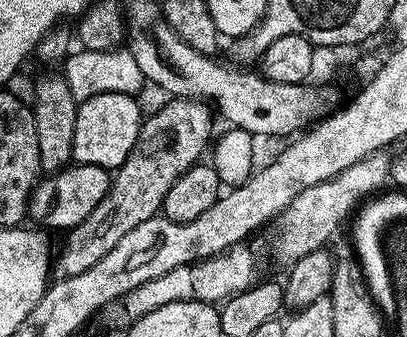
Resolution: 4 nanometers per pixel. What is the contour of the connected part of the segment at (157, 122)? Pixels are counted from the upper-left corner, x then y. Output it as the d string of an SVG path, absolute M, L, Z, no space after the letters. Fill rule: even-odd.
M171 98L164 108L159 108L151 117L144 119L139 125L137 142L133 150L129 150L129 158L121 167L114 169L111 176L111 189L97 202L97 210L85 218L75 228L66 233L63 249L58 249L53 260L53 268L60 277L85 274L89 266L97 266L129 230L141 226L141 222L149 222L149 218L160 215L165 194L169 194L169 186L177 182L181 174L185 174L193 165L200 163L203 151L208 151L212 143L211 116L213 112L202 100L185 100Z

